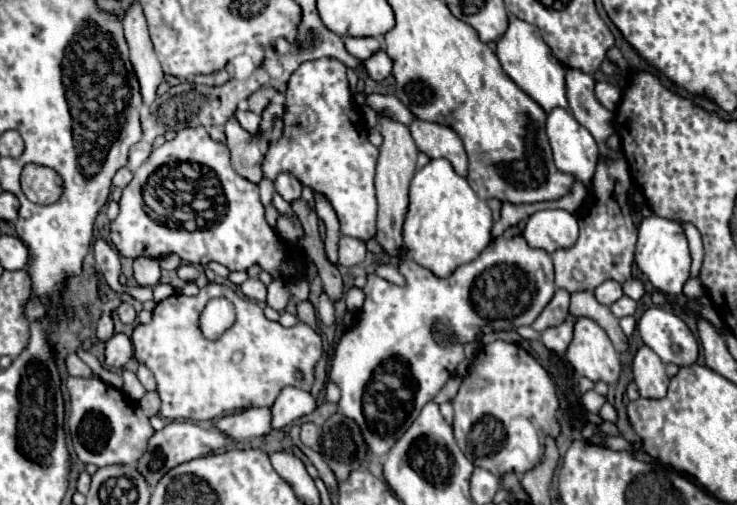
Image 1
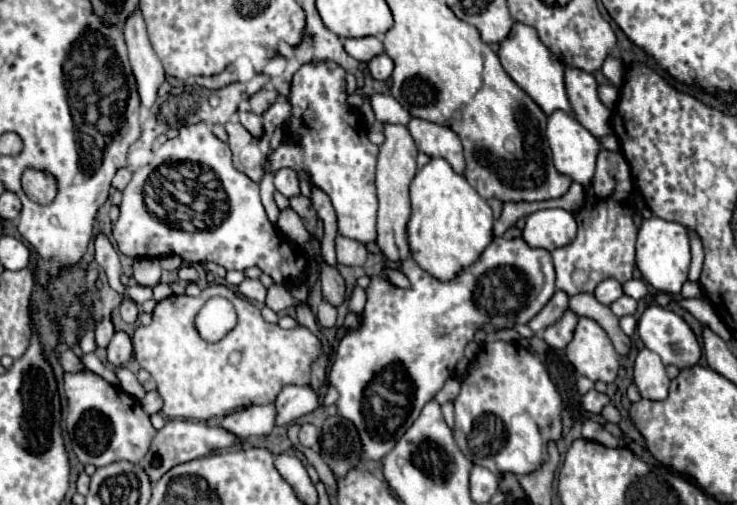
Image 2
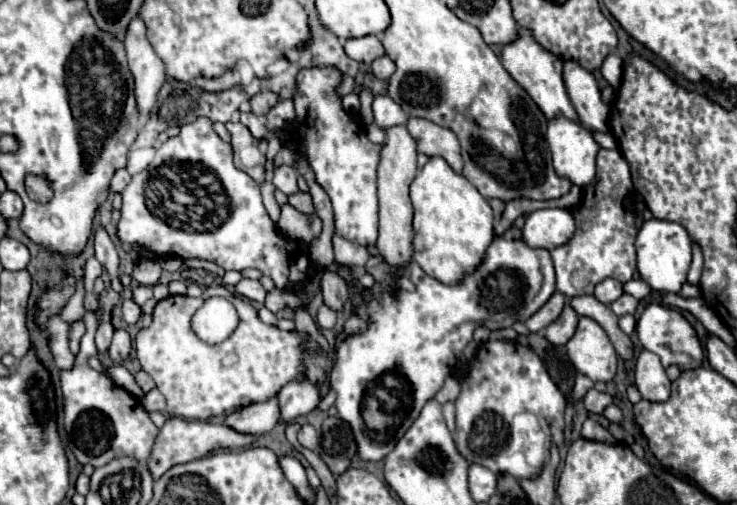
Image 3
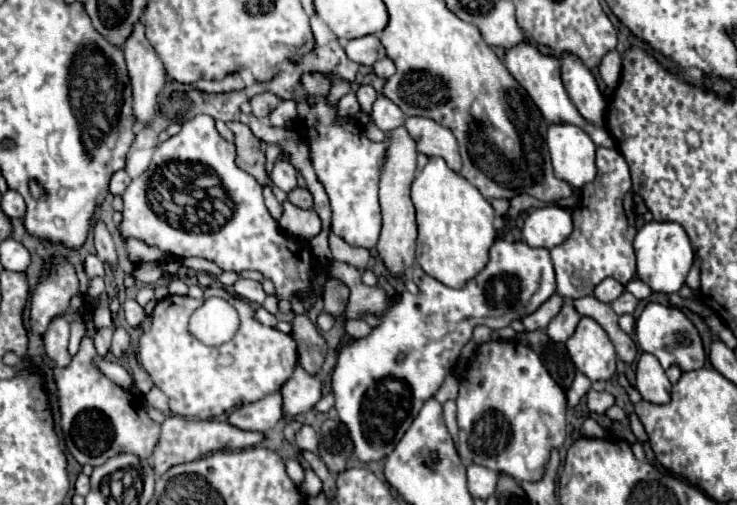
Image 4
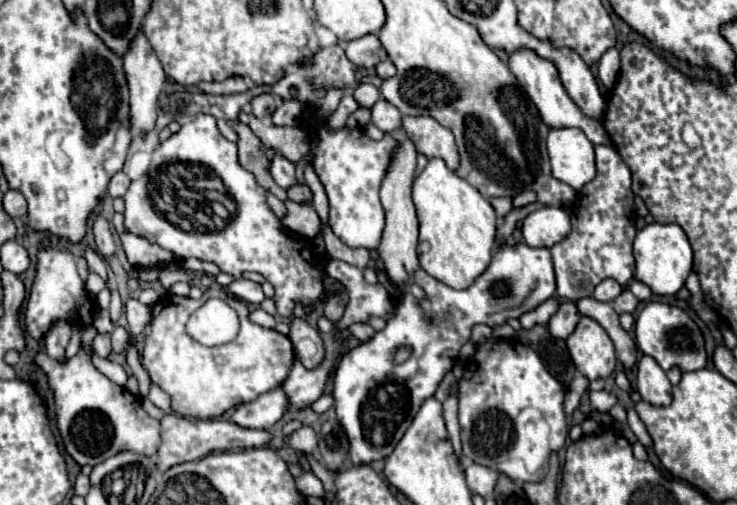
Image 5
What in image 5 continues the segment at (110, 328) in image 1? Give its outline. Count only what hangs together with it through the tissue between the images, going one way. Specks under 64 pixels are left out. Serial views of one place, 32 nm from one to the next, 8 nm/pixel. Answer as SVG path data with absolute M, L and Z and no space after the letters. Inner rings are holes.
M104 332L104 334L96 334L96 338L94 338L92 346L94 346L94 352L96 352L98 356L106 358L106 356L112 352L112 348L110 348L110 332Z

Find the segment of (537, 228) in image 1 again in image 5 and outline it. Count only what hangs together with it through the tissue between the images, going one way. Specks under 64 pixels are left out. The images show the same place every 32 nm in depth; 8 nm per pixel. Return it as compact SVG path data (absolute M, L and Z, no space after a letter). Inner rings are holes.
M544 206L524 218L522 236L528 246L552 248L570 234L570 214L564 208Z

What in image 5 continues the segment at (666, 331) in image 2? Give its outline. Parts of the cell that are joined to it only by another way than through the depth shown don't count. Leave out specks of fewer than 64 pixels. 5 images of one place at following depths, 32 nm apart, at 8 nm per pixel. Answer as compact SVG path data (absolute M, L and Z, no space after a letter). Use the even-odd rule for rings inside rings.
M648 302L634 324L634 334L636 334L636 344L642 350L642 354L656 358L656 362L664 370L678 366L682 372L690 372L690 370L704 368L708 362L702 332L690 320L690 316L678 306L662 304L662 302Z

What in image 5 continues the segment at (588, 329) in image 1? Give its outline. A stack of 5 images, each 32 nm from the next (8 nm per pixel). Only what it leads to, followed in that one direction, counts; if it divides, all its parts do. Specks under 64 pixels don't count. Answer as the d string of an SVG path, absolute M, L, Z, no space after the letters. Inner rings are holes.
M582 316L576 330L568 336L566 346L572 356L572 362L582 374L586 374L588 380L608 378L614 374L614 344L596 320Z

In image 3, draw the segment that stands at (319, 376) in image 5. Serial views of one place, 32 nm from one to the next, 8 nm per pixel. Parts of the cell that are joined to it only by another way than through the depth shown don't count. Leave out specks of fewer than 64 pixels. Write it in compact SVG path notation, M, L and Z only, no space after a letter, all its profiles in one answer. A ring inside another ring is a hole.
M310 380L302 382L288 382L278 392L278 406L280 406L280 422L288 424L298 416L304 416L312 410L316 410L320 404L318 386L314 386Z

